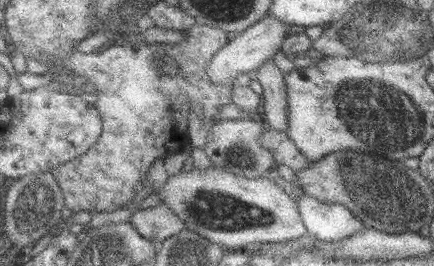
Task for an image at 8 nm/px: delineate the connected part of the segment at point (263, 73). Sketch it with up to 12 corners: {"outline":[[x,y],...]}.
{"outline":[[272,58],[257,69],[269,127],[288,133],[285,73]]}

